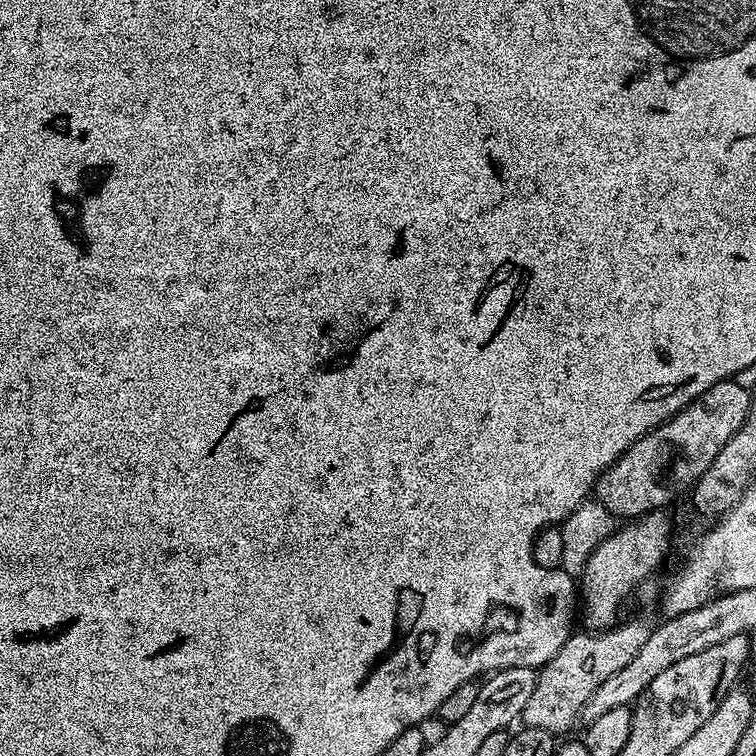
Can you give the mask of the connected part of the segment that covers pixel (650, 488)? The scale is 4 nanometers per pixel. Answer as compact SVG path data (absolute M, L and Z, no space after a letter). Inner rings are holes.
M739 379L723 380L718 382L710 390L706 390L693 404L688 404L676 416L671 416L665 424L660 424L652 432L647 432L634 446L630 446L618 457L612 465L596 480L594 489L595 499L599 500L606 510L610 510L613 518L639 518L647 512L659 512L667 509L671 500L676 500L680 495L687 493L700 481L702 474L718 458L718 450L734 438L734 434L746 422L746 414L750 410L750 402L753 393L748 393L740 385Z

